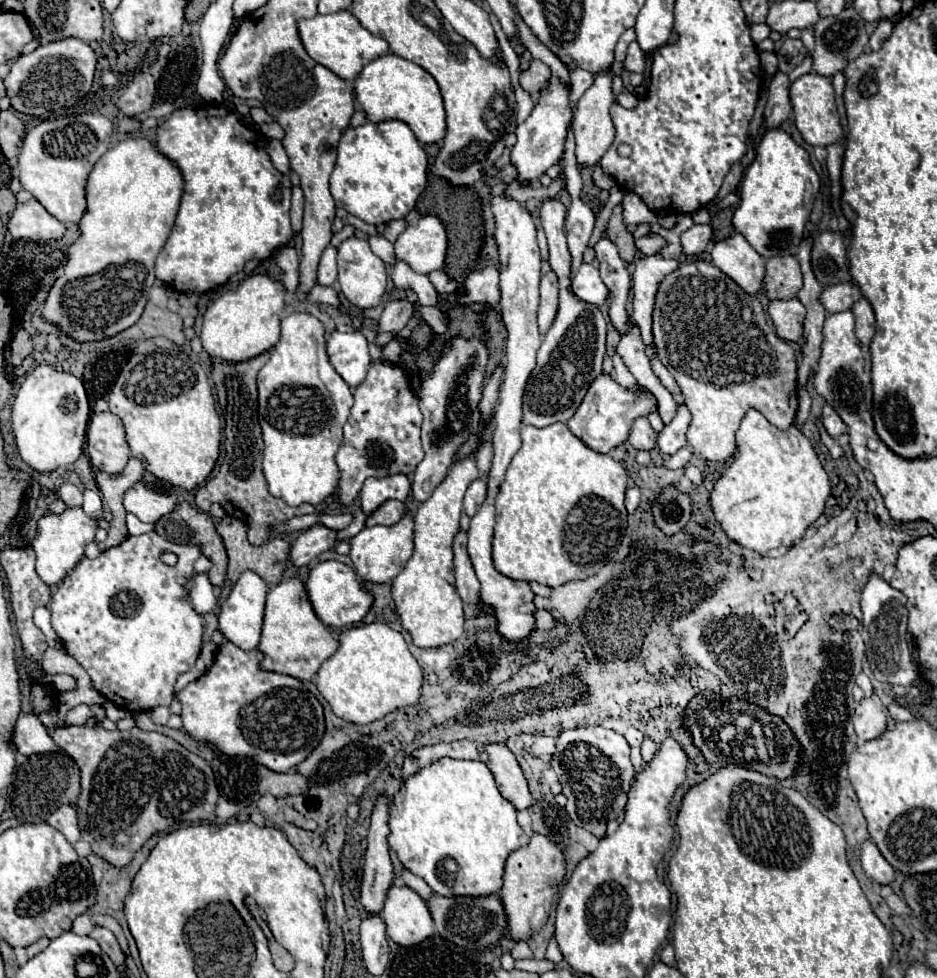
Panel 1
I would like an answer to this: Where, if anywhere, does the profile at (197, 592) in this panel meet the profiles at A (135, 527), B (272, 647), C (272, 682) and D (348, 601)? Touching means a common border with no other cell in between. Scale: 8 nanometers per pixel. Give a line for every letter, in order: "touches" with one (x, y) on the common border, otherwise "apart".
A: apart
B: apart
C: apart
D: apart

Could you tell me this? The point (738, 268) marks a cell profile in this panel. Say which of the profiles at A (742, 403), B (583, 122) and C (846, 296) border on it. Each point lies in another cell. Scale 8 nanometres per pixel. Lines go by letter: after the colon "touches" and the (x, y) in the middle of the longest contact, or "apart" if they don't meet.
A: touches (731, 279)
B: apart
C: apart

